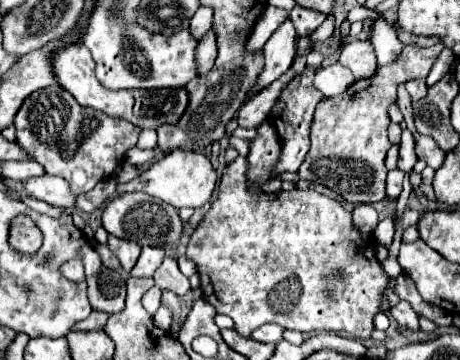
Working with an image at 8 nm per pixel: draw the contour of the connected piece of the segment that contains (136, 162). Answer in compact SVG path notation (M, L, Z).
M137 147L131 148L125 156L125 161L134 166L140 166L149 159L153 155L153 149L151 150L142 150Z

